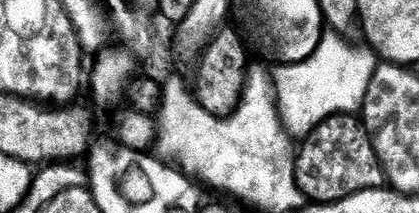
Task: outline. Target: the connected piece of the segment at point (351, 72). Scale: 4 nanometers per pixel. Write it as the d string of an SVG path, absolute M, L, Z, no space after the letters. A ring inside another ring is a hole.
M333 33L326 34L321 41L321 48L318 49L316 55L311 59L305 60L300 65L285 65L282 66L282 71L279 70L275 75L277 85L277 93L281 96L281 106L286 109L291 109L301 118L301 127L306 133L312 132L317 124L325 122L333 115L343 115L346 113L356 112L357 106L366 102L369 94L369 86L373 80L373 75L376 73L379 66L379 59L376 54L361 55L361 51L357 47L345 47L345 43L341 39L336 39ZM333 50L341 51L341 55L333 55Z

